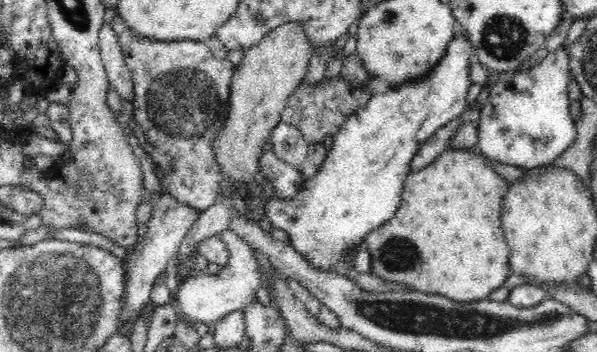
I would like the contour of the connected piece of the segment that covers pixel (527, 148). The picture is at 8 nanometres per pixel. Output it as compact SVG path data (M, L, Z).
M562 45L557 50L548 52L546 57L534 67L527 70L504 73L494 79L490 94L481 108L480 123L478 123L478 143L476 149L486 159L504 164L512 164L528 171L552 164L560 155L574 143L576 139L576 122L570 115L570 60L568 49Z

